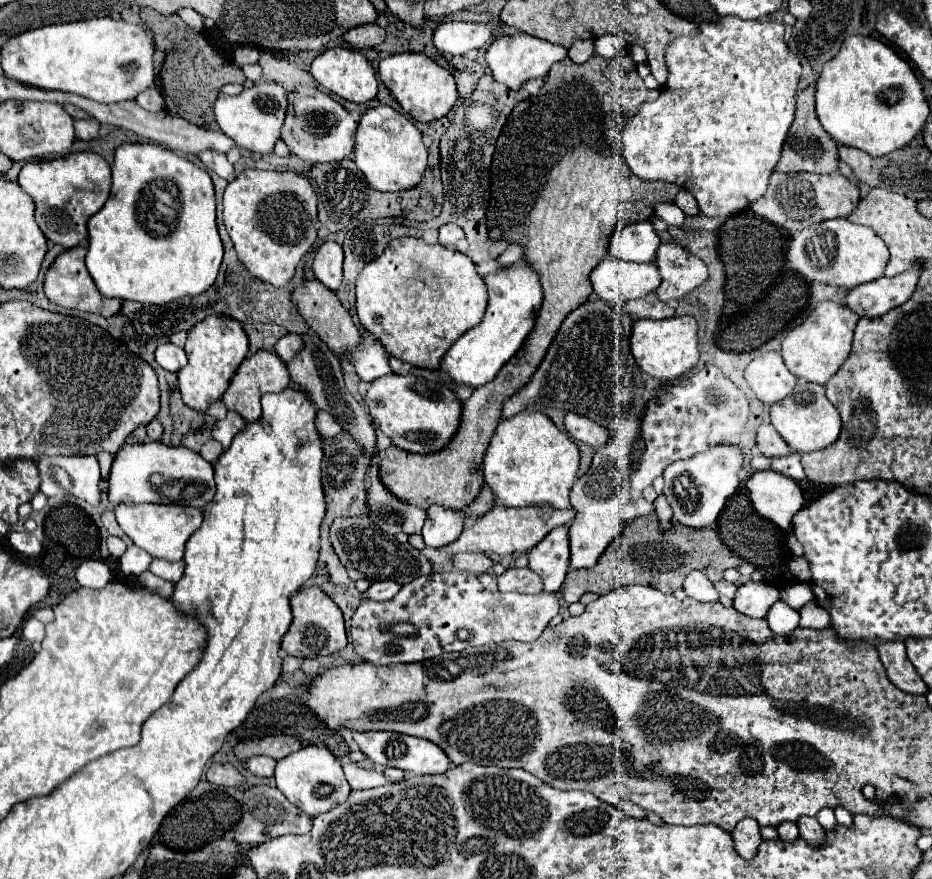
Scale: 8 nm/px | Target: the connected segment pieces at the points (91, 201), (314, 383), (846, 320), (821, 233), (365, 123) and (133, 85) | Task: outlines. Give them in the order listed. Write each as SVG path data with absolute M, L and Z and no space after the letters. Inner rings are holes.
M93 150L71 152L63 158L27 162L19 174L19 186L35 200L35 218L47 240L71 248L87 240L87 220L109 198L111 166Z
M303 332L303 348L297 352L297 356L287 364L287 370L291 374L291 380L297 382L299 386L305 388L305 392L311 394L311 400L315 402L315 406L319 410L327 410L329 414L337 416L343 424L343 428L347 432L351 432L351 436L359 442L359 446L367 452L375 450L375 442L377 442L377 434L373 424L369 422L363 406L347 392L345 382L343 382L343 370L341 370L341 362L337 360L337 356L327 348L327 344L313 332Z
M819 302L807 316L807 320L799 326L795 326L783 340L781 356L789 368L799 378L805 378L815 384L825 384L839 366L847 360L851 352L851 340L853 330L859 322L859 316L855 312L849 312L843 304L837 302Z
M833 218L797 232L789 244L787 260L807 282L823 282L851 290L883 276L889 262L889 250L871 228L857 226L847 218Z
M377 106L369 108L359 122L353 160L373 188L375 184L387 184L387 192L401 192L421 182L427 168L427 148L421 132L405 114L389 106Z
M91 18L81 22L41 26L5 42L1 66L13 80L33 86L73 92L103 104L133 100L153 86L153 38L139 24L113 18Z

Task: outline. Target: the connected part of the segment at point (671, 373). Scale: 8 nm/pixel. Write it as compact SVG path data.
M673 316L665 320L637 320L631 332L631 354L637 366L653 378L671 380L691 370L699 360L697 320L693 316Z

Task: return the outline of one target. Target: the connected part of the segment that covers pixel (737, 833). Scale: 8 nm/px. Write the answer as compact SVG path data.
M745 818L735 826L731 836L733 836L733 844L735 844L737 854L743 860L753 860L753 856L757 854L759 844L761 844L759 824L753 818Z

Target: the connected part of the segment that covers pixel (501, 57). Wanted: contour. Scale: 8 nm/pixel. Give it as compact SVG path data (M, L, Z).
M513 32L509 36L501 36L497 38L485 52L485 60L493 72L493 78L501 84L505 84L511 90L519 90L523 82L531 80L531 78L539 78L539 76L547 76L549 68L563 60L567 56L567 50L559 44L551 44L545 42L541 38L533 38L525 32Z

